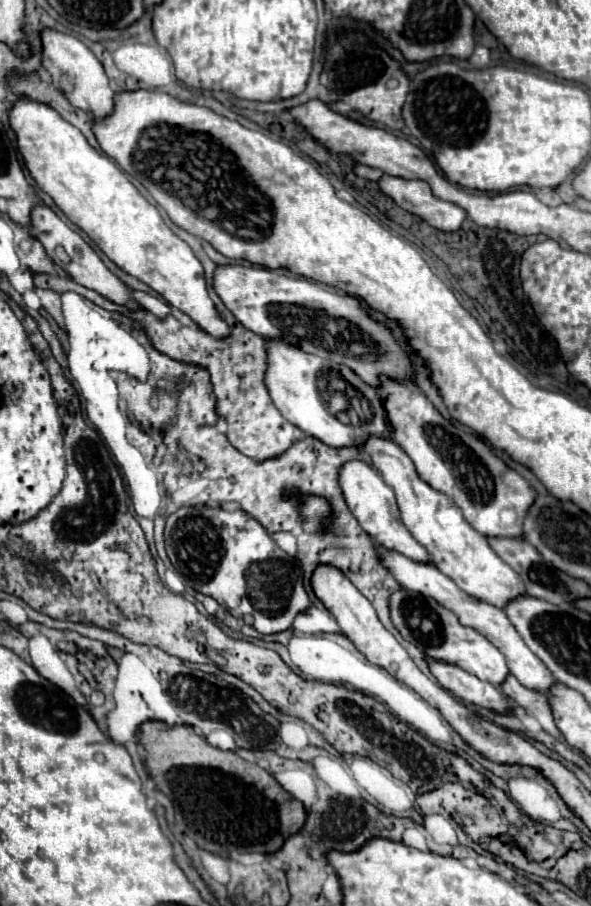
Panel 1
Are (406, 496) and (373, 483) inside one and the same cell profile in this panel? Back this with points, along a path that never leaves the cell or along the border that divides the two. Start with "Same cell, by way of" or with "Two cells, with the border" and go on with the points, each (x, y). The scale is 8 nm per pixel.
Two cells, with the border (367, 460), (382, 476), (384, 483), (394, 490), (402, 523), (410, 531), (412, 537), (424, 548)

